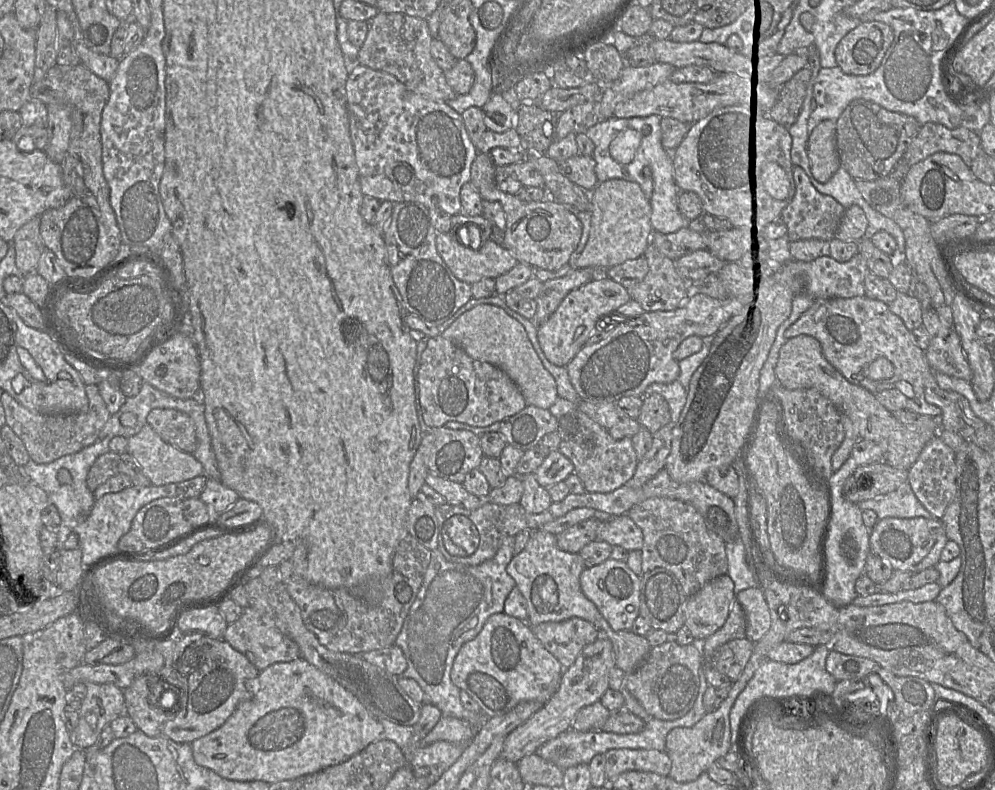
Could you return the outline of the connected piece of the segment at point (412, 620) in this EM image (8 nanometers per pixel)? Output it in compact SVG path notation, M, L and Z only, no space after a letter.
M515 536L506 537L493 558L475 566L448 561L438 548L432 550L421 588L394 643L401 648L407 661L407 668L402 676L411 678L419 684L424 692L424 703L438 707L442 717L455 717L468 722L474 728L475 735L487 722L487 718L482 713L477 714L464 708L460 700L461 690L451 681L451 669L462 645L479 634L491 615L504 612L505 600L516 586L515 580L506 570L514 557L514 545Z

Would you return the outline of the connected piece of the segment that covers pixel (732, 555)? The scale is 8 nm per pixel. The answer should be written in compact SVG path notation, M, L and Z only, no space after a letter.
M740 538L725 544L726 557L727 557L727 575L734 582L734 601L736 595L745 589L758 587L758 580L747 562L744 544Z

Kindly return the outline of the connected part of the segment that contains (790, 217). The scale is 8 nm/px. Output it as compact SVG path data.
M794 165L796 194L790 205L782 212L782 220L788 226L789 243L798 240L819 239L831 241L845 214L845 208L832 196L817 190L810 177L801 167Z

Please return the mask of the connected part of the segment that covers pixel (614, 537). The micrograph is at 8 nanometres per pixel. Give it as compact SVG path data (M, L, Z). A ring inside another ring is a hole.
M627 514L601 516L601 519L597 540L605 541L611 546L620 546L627 551L641 551L643 533Z

